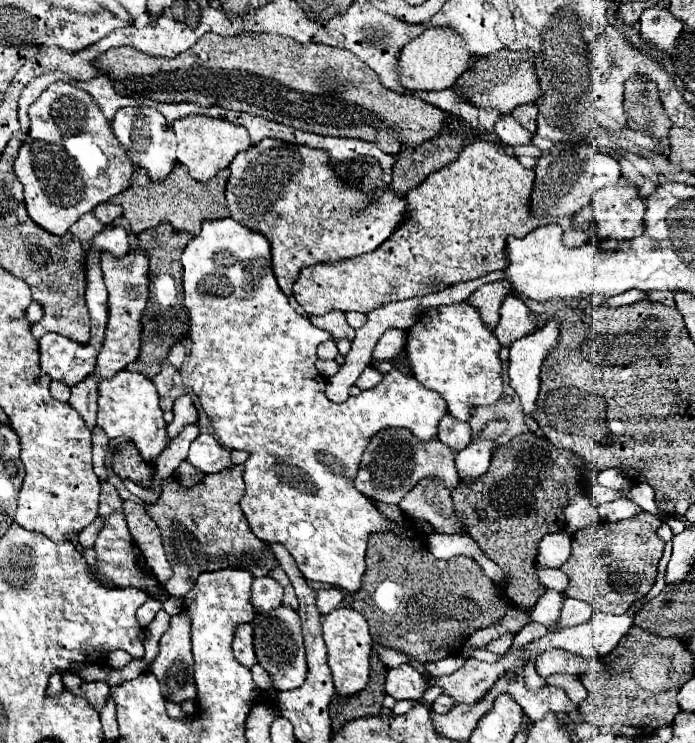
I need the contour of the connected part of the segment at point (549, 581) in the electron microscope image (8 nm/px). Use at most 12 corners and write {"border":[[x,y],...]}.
{"border":[[536,568],[546,590],[564,594],[570,578],[560,568]]}

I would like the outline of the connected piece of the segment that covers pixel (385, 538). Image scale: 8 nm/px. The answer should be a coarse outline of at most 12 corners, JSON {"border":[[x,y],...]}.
{"border":[[426,534],[368,538],[352,608],[420,674],[512,608]]}

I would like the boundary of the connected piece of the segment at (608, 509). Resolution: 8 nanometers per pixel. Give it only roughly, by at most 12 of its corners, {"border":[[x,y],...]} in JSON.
{"border":[[626,496],[598,506],[600,520],[632,518],[642,510]]}

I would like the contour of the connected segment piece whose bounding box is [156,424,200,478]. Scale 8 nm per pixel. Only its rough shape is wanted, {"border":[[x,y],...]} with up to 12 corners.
{"border":[[186,426],[156,458],[160,478],[168,478],[188,454],[198,426]]}

